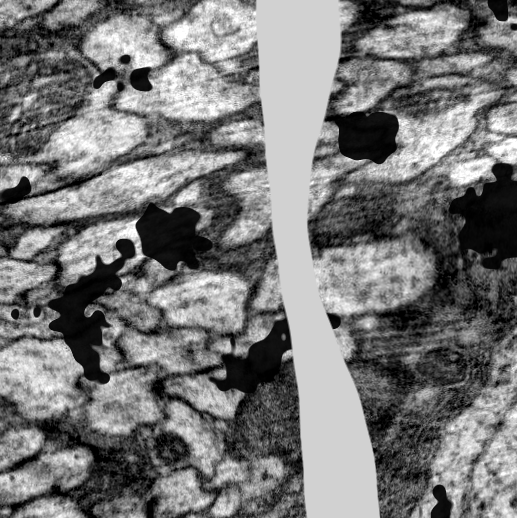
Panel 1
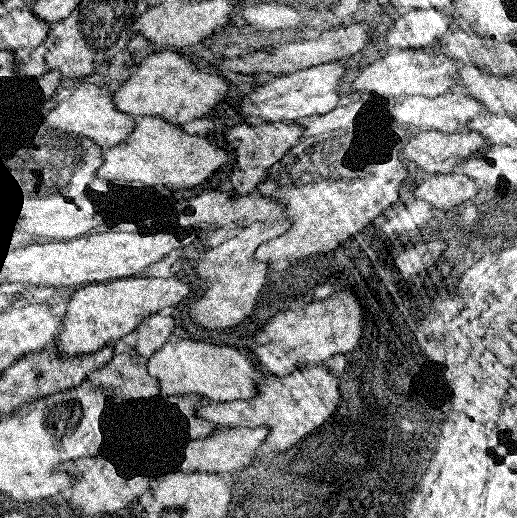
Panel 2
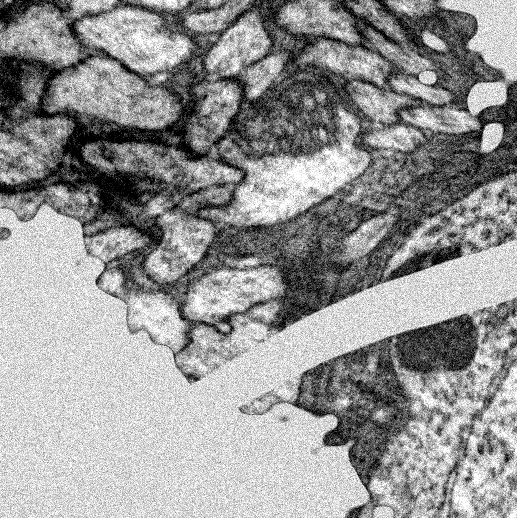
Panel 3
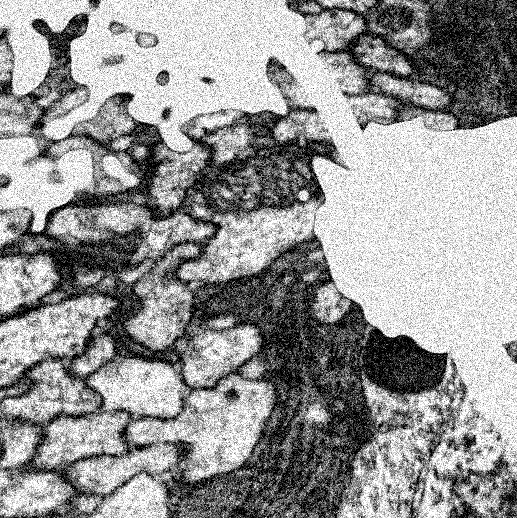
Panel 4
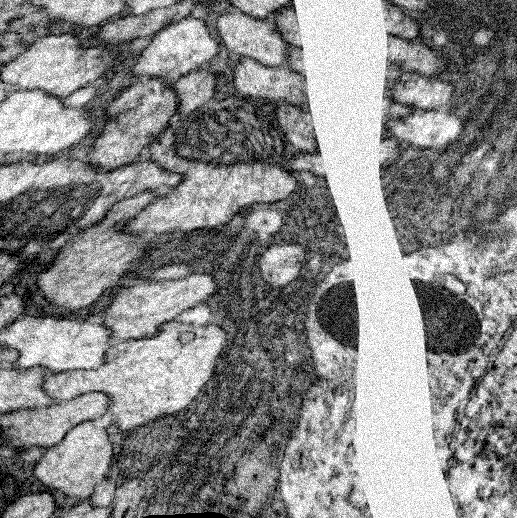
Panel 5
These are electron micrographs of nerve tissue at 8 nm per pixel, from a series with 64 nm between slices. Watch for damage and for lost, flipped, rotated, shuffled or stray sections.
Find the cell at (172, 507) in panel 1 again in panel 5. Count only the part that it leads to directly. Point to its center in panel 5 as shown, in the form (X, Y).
(34, 517)

